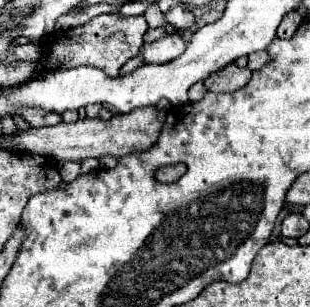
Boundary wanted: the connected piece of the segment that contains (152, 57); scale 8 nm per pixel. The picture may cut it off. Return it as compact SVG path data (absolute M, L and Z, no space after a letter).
M179 31L175 33L167 33L165 37L143 45L141 49L141 57L145 59L145 63L167 63L177 59L187 47L187 41L183 39L183 35Z

